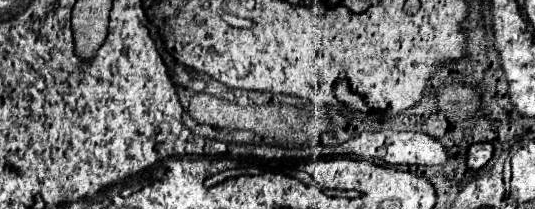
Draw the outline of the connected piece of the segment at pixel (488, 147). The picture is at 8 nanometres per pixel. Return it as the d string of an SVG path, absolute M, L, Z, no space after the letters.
M481 142L481 144L473 144L469 148L469 154L467 154L467 166L471 170L479 170L483 168L493 156L493 144L491 142Z

